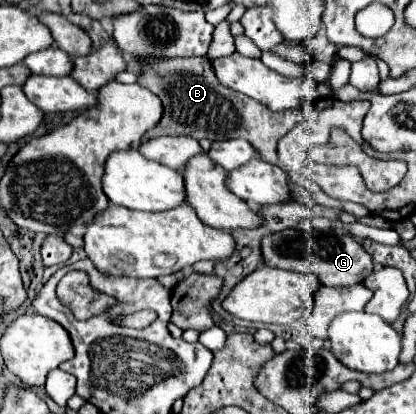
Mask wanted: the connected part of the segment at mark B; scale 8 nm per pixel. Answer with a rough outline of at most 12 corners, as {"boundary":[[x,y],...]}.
{"boundary":[[206,57],[148,61],[164,117],[144,139],[244,137],[278,165],[302,109],[220,85]]}

